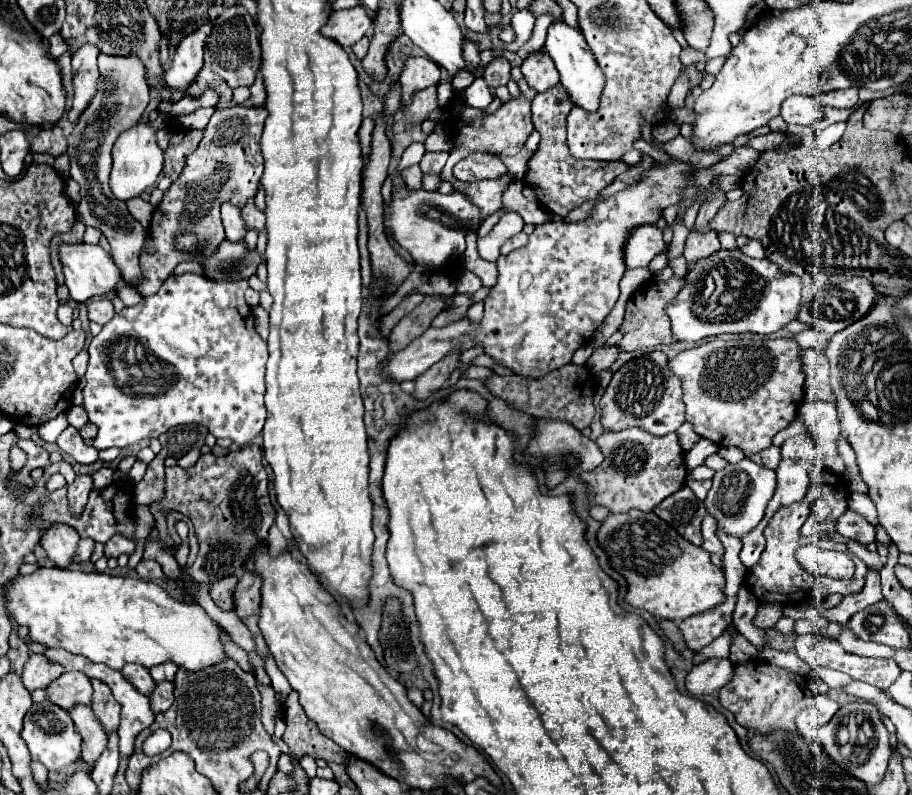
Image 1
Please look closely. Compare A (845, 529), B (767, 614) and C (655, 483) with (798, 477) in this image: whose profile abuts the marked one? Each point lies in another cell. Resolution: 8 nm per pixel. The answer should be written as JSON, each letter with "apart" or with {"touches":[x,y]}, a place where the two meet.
{"A":"apart","B":"apart","C":"apart"}

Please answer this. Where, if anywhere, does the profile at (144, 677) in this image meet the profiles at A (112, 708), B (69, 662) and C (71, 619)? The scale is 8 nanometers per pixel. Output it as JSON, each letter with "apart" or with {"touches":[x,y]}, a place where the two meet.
{"A":"apart","B":{"touches":[132,683]},"C":{"touches":[134,663]}}

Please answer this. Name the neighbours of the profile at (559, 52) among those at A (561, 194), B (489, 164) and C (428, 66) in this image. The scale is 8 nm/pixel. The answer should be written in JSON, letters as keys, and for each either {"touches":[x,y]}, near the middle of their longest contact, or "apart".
{"A":{"touches":[567,92]},"B":"apart","C":"apart"}

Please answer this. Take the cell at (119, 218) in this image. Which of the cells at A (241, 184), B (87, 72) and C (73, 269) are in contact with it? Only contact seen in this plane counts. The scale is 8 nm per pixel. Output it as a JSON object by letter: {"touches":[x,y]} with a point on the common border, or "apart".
{"A":{"touches":[139,266]},"B":{"touches":[97,93]},"C":{"touches":[116,265]}}

